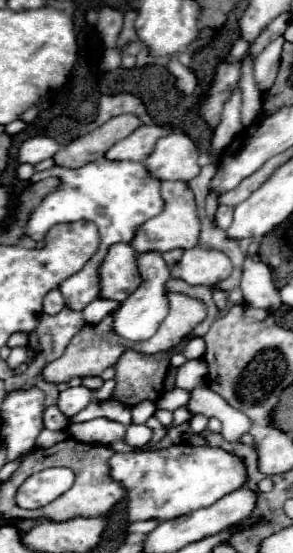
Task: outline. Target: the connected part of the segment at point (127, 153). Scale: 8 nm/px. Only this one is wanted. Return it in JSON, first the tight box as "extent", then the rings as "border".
{"extent":[104,125,170,161],"border":[[[158,125],[138,127],[130,137],[112,145],[104,157],[108,161],[142,161],[152,153],[154,143],[168,131],[170,129],[162,129]]]}

